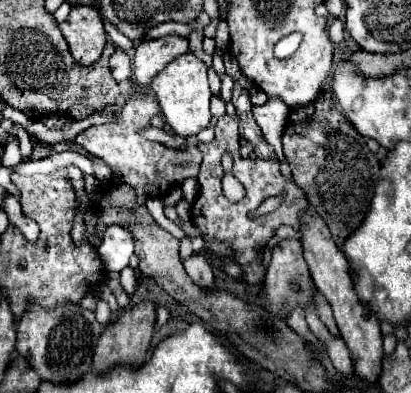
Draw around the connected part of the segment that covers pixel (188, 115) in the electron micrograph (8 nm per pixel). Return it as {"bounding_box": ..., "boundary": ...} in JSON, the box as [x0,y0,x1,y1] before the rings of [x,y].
{"bounding_box":[150,53,210,137],"boundary":[[[184,53],[178,55],[174,61],[170,61],[150,83],[150,89],[154,91],[162,113],[166,117],[166,123],[178,133],[180,137],[190,137],[198,135],[202,129],[208,127],[210,123],[210,87],[208,87],[208,77],[206,77],[206,65],[194,55],[194,53]]]}

